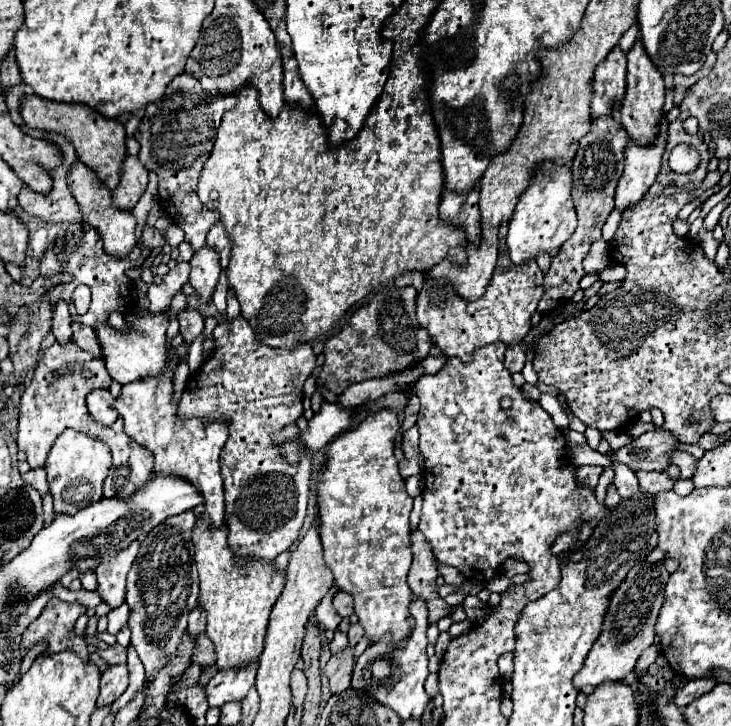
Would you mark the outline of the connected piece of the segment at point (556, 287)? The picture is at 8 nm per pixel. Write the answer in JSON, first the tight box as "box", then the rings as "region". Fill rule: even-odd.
{"box":[538,116,628,316],"region":[[[614,116],[594,118],[590,132],[580,140],[578,152],[572,160],[574,204],[576,204],[576,212],[578,212],[578,226],[576,226],[574,234],[566,240],[566,244],[560,248],[560,252],[554,256],[552,266],[544,276],[544,296],[538,304],[538,312],[542,316],[562,310],[570,302],[572,294],[580,288],[578,282],[584,276],[582,260],[586,258],[592,242],[602,236],[602,226],[604,226],[608,214],[614,210],[614,190],[622,176],[622,168],[624,168],[622,152],[624,152],[626,142],[628,142],[628,134]],[[612,126],[618,126],[616,132],[612,132]]]}

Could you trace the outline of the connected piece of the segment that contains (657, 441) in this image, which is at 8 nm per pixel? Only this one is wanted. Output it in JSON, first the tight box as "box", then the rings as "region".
{"box":[608,428,680,472],"region":[[[654,428],[642,434],[638,440],[632,440],[624,448],[608,454],[610,460],[618,460],[632,470],[644,470],[644,472],[664,472],[672,460],[670,452],[678,450],[680,440],[664,430],[664,428]]]}

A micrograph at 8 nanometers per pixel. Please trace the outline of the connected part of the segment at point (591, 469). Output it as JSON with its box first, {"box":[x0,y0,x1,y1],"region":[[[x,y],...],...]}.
{"box":[578,466,602,486],"region":[[[580,466],[578,468],[578,482],[584,484],[584,486],[596,486],[598,484],[598,478],[602,474],[602,468],[600,466]]]}

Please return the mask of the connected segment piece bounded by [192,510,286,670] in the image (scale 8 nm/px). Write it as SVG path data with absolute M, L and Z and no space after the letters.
M202 510L196 512L198 520L196 526L192 530L192 542L196 548L194 560L198 566L198 574L200 574L200 602L208 614L208 626L206 626L206 634L210 636L210 640L216 646L216 664L218 670L230 670L236 666L242 666L246 662L250 662L252 658L258 658L262 654L264 648L264 636L266 636L266 628L268 628L268 616L270 610L274 606L274 602L278 600L282 588L284 588L284 572L278 572L274 562L254 562L254 560L246 560L244 568L238 568L234 562L234 552L228 546L228 530L226 528L210 528L210 520L208 516L202 514Z

